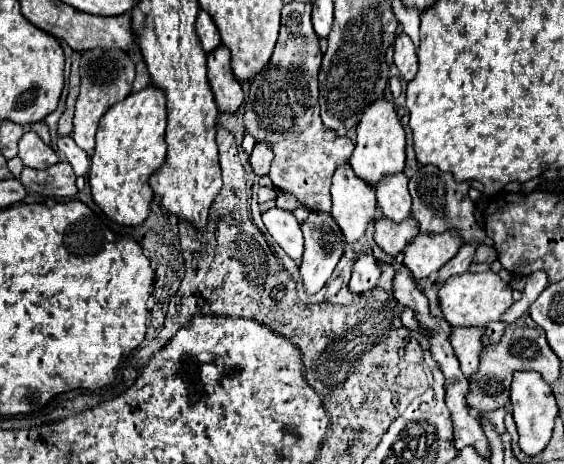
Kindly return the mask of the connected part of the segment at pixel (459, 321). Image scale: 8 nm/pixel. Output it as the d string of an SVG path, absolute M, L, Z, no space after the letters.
M462 273L458 277L450 277L440 289L438 289L440 309L444 319L452 327L472 327L472 325L486 325L492 321L498 321L502 313L514 303L512 299L512 287L504 283L496 273Z

